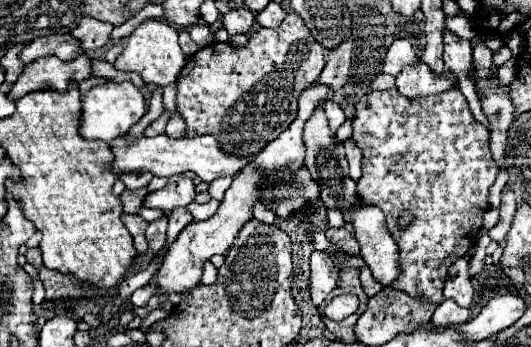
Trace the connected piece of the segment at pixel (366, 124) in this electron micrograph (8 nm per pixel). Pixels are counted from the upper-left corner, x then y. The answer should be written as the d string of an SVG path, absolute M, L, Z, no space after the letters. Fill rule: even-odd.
M395 88L365 94L355 106L353 136L363 152L363 176L357 180L357 194L361 200L379 206L387 218L391 236L399 246L399 278L391 284L413 298L421 298L439 306L443 298L443 284L449 266L475 246L481 232L483 214L489 210L487 194L497 178L497 164L489 150L489 130L479 124L467 108L465 96L459 88L451 88L435 98L403 98ZM403 210L415 214L415 222L399 230L397 220Z

